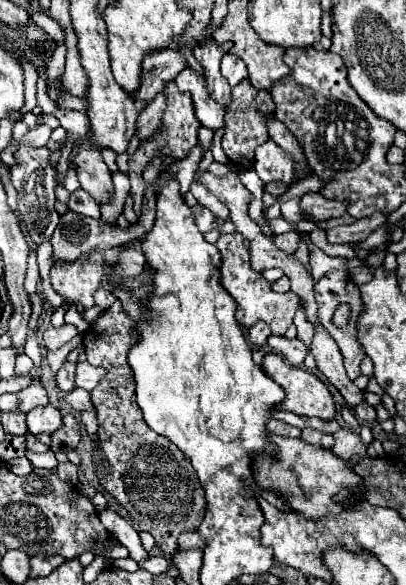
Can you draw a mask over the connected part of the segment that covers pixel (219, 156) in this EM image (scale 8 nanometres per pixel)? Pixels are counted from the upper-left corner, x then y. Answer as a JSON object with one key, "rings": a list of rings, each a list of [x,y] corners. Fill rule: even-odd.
{"rings":[[[224,128],[214,133],[211,151],[215,161],[226,165],[229,163],[229,159],[227,158],[221,147],[221,140],[223,135]]]}

